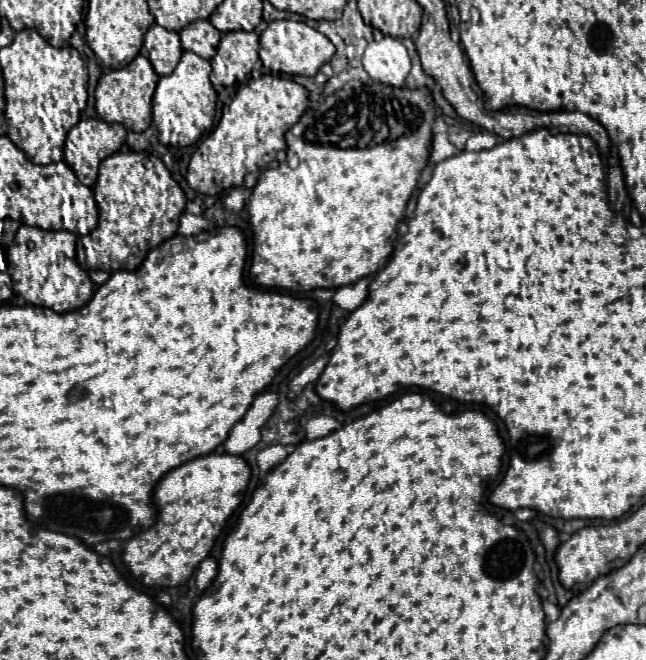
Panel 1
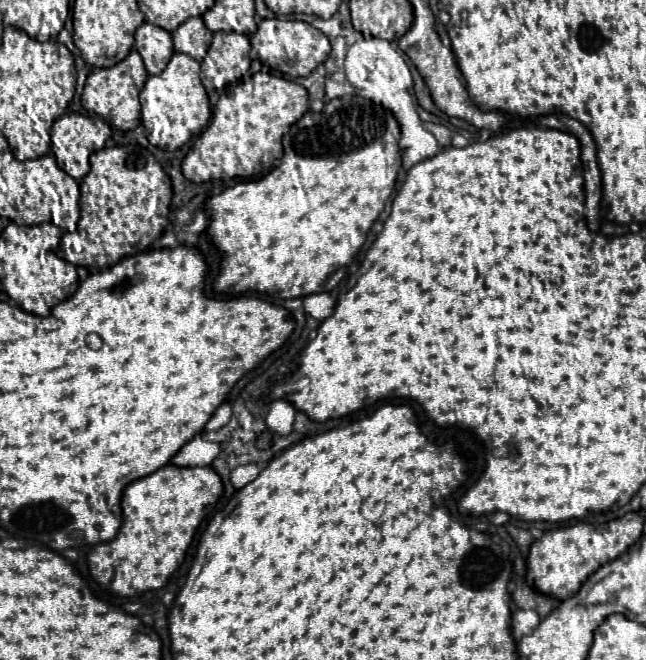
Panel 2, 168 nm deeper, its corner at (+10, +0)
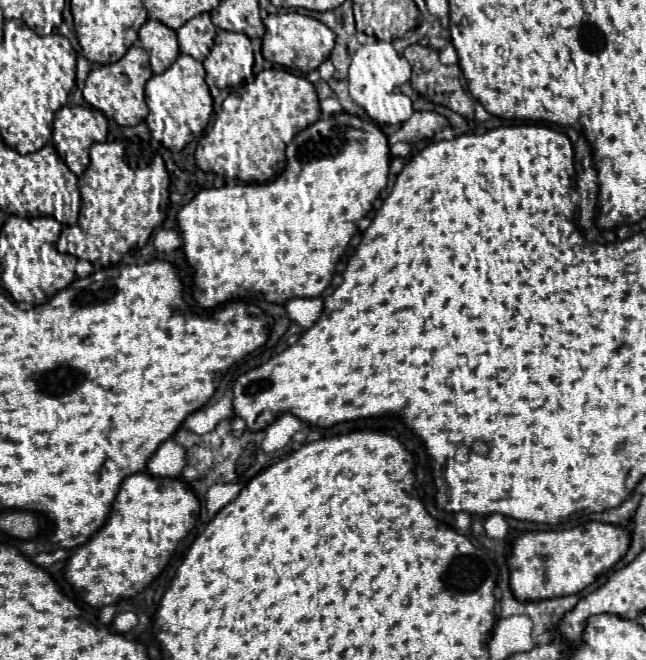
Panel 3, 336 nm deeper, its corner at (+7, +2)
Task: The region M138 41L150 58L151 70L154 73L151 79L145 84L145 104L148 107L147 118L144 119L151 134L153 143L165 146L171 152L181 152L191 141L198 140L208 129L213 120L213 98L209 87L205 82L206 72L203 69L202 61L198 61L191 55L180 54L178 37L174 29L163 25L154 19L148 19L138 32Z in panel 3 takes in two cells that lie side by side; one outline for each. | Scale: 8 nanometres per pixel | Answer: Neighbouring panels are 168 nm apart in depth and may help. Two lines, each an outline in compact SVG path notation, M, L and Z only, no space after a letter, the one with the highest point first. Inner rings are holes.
M148 19L139 28L138 41L149 55L151 70L154 74L163 73L180 55L175 30L154 19Z
M180 54L167 70L163 73L154 74L145 84L145 104L148 107L147 118L144 119L151 134L153 143L159 141L157 145L165 146L171 152L181 152L191 141L198 140L208 129L213 120L213 98L209 92L209 87L205 82L206 72L203 69L202 61L198 61L191 55Z

